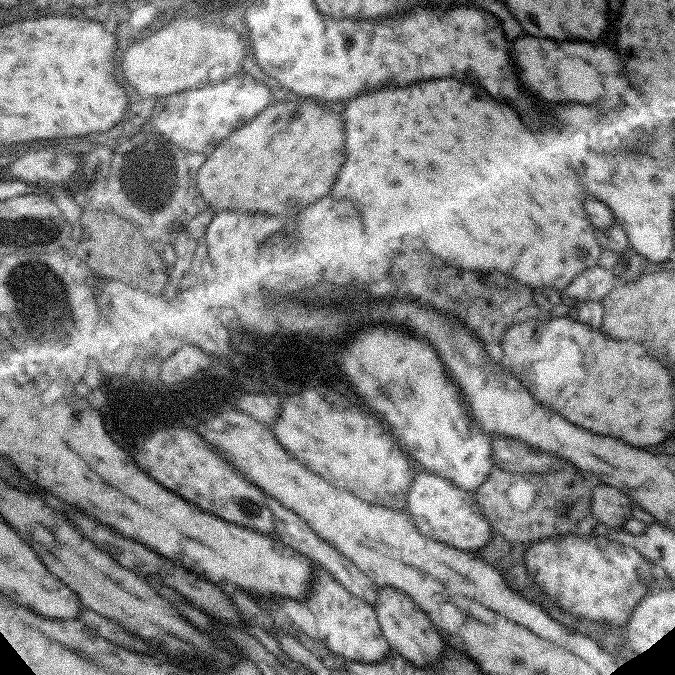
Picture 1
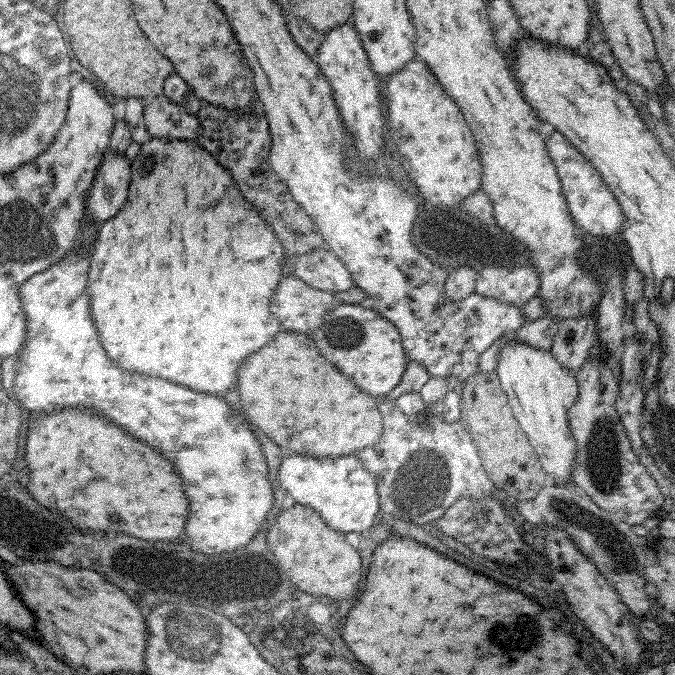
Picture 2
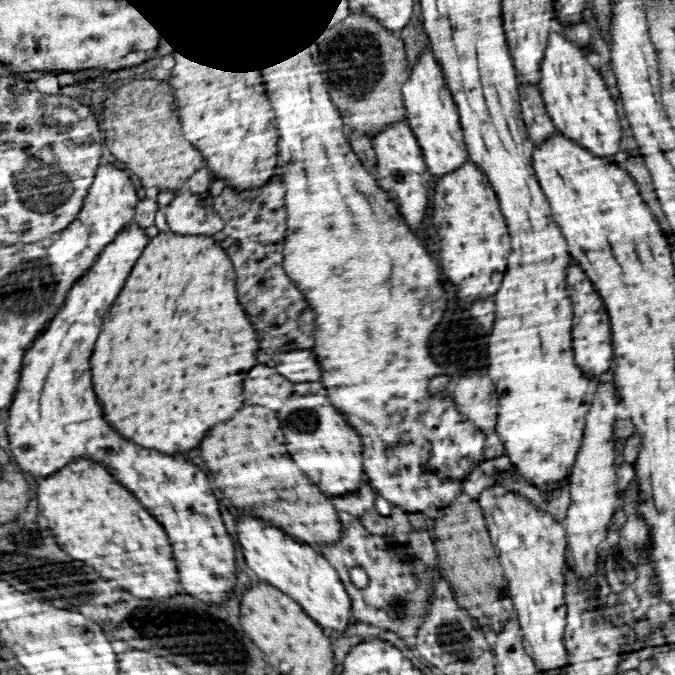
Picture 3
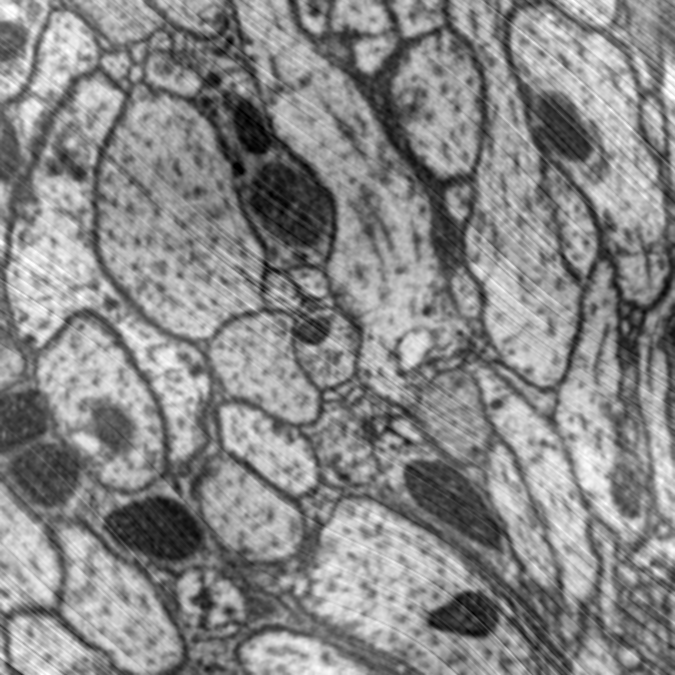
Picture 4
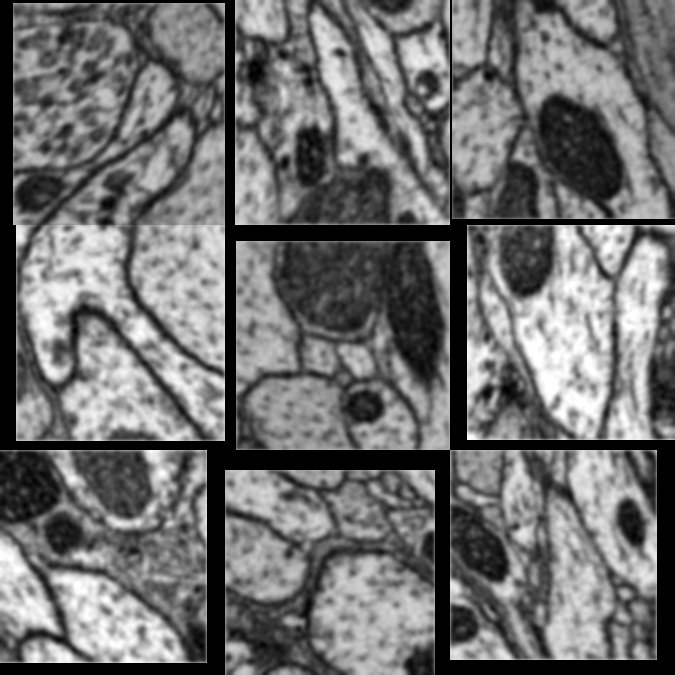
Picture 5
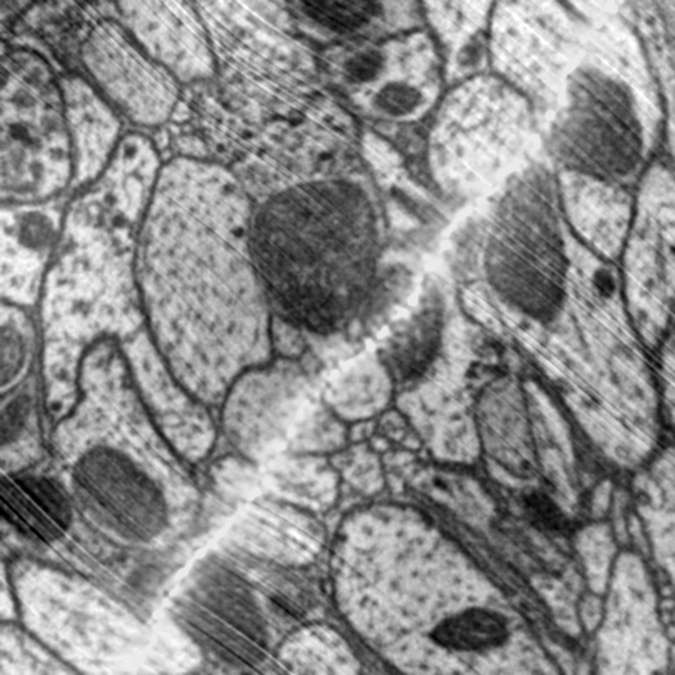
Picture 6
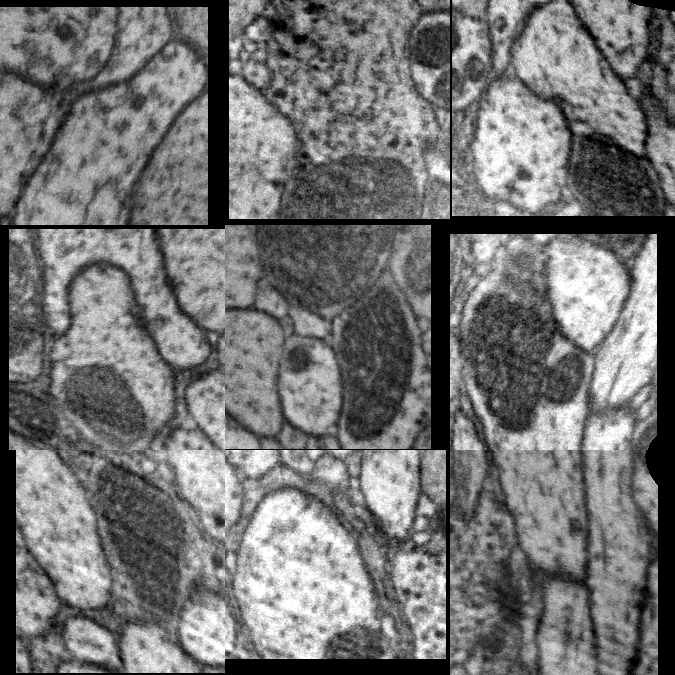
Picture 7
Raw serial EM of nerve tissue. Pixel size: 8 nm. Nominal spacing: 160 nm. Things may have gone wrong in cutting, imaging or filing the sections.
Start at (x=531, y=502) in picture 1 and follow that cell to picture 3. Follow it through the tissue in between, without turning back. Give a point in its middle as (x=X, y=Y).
(x=363, y=64)

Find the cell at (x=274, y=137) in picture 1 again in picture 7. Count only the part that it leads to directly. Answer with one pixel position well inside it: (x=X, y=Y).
(x=239, y=351)

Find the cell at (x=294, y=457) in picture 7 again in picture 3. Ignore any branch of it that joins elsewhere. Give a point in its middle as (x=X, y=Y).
(x=396, y=601)

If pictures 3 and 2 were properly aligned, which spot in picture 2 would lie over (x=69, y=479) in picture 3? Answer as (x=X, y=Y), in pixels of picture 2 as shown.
(x=68, y=408)

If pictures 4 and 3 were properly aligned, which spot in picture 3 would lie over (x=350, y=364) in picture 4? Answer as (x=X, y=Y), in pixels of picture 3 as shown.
(x=352, y=467)

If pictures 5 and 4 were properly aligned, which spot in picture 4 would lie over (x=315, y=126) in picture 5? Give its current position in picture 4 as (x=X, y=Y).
(x=250, y=88)

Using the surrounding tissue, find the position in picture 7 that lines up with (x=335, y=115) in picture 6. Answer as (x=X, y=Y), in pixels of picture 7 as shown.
(x=404, y=95)

